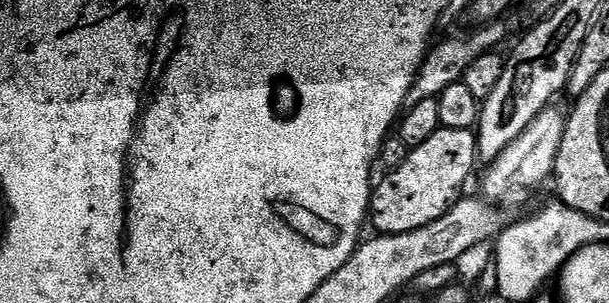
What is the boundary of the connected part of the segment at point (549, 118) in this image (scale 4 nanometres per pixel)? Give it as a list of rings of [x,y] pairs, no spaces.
[[[556,105],[545,107],[529,125],[524,133],[511,141],[497,159],[488,164],[489,172],[485,175],[484,198],[494,205],[506,205],[507,202],[523,202],[529,191],[533,191],[546,178],[553,174],[553,166],[563,141],[567,122],[566,112]]]

